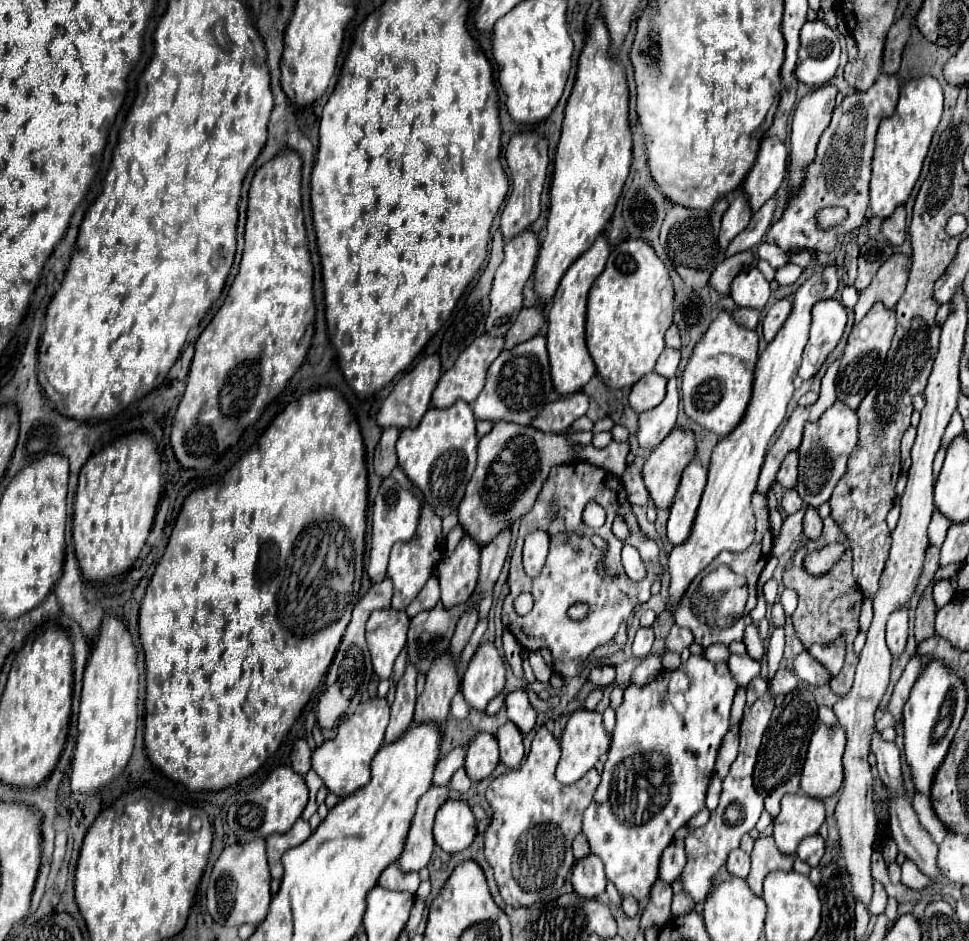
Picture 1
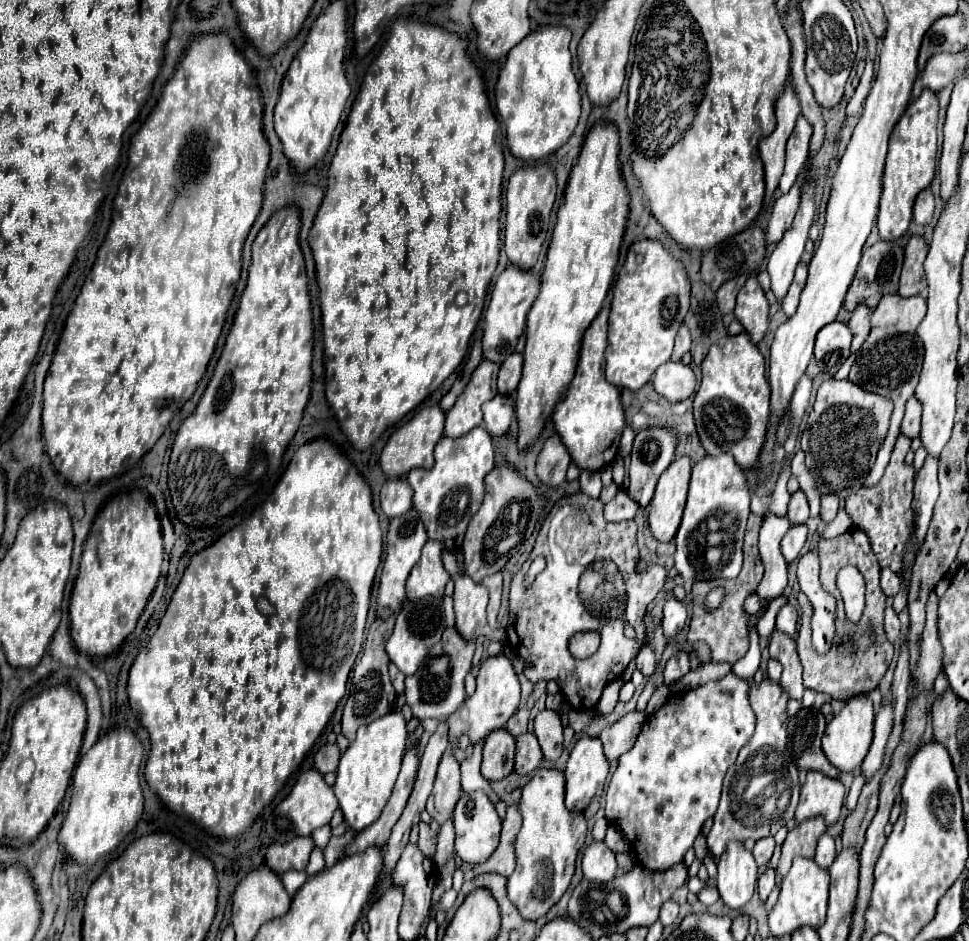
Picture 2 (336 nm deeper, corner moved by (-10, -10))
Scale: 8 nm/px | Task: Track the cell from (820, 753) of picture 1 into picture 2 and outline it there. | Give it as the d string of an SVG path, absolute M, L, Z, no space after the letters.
M860 697L860 699L850 699L846 703L846 707L834 715L834 719L828 723L824 737L822 737L822 751L826 755L826 759L840 771L840 773L854 773L866 753L868 747L872 743L872 729L874 729L874 711L872 711L872 701L868 697Z

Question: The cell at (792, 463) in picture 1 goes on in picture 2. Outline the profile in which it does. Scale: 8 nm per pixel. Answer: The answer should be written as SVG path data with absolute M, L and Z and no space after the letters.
M802 489L792 493L788 503L788 519L790 523L806 523L808 521L808 501Z

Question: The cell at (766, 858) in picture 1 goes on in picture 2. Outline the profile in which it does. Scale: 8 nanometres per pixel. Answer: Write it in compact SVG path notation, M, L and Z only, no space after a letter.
M822 817L802 821L792 831L788 831L788 837L782 843L782 855L780 855L780 861L778 861L778 867L776 867L778 879L786 877L794 857L798 857L798 855L808 857L808 859L814 857L816 841L824 831L826 831L826 825L824 825Z

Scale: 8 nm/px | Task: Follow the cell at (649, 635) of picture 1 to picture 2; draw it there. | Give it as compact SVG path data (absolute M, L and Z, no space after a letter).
M674 597L666 601L664 605L664 619L662 619L662 631L664 631L664 637L668 641L672 641L682 629L684 629L684 623L686 623L686 607L676 601Z

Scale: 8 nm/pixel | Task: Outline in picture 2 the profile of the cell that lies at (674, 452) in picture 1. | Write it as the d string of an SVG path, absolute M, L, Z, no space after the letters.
M684 455L674 459L658 479L658 487L648 505L648 523L656 541L670 541L678 531L688 493L690 469L690 459Z

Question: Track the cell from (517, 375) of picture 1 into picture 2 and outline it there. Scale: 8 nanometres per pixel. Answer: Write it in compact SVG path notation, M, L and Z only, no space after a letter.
M498 393L494 399L490 399L490 403L486 403L486 407L482 407L482 411L484 411L484 429L496 439L504 437L512 421L516 419L512 395Z

